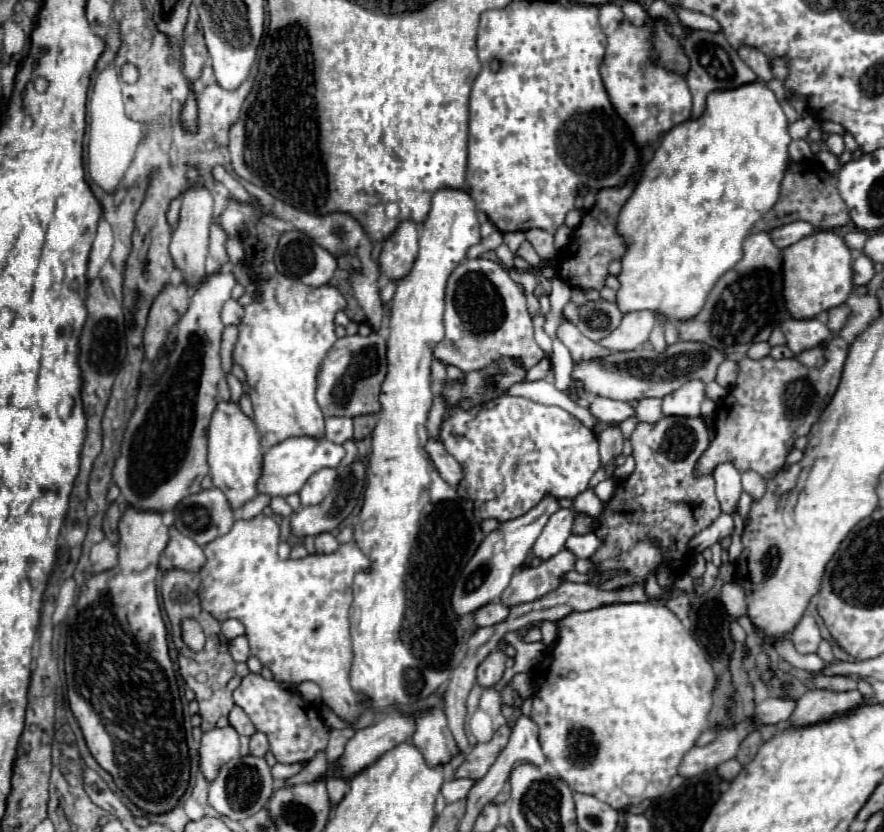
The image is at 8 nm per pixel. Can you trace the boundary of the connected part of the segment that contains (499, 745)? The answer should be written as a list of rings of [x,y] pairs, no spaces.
[[[502,725],[494,734],[494,737],[486,743],[478,743],[472,747],[472,751],[466,755],[466,761],[460,765],[460,769],[454,773],[454,777],[468,777],[468,779],[480,779],[490,769],[490,765],[496,761],[500,751],[506,747],[510,739],[510,727]]]

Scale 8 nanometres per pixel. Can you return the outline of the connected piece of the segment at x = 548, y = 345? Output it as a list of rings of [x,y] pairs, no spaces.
[[[538,315],[538,317],[536,317],[536,323],[534,323],[534,325],[536,325],[536,327],[534,327],[534,329],[536,329],[536,343],[542,347],[542,351],[544,351],[546,355],[552,357],[552,339],[542,331],[542,323],[544,323],[544,317]]]

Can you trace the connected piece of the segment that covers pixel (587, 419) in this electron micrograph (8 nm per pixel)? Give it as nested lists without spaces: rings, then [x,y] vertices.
[[[542,379],[542,381],[532,381],[532,383],[516,383],[506,393],[510,393],[510,395],[522,395],[522,397],[528,397],[528,399],[532,399],[536,403],[544,403],[544,405],[558,405],[558,407],[570,411],[574,417],[578,417],[590,429],[598,423],[588,409],[578,407],[568,395],[564,395],[562,391],[558,391],[554,387],[552,379]]]

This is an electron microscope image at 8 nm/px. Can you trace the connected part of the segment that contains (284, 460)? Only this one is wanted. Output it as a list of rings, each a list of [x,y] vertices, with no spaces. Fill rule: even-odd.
[[[290,437],[274,447],[270,447],[262,457],[262,475],[258,477],[258,493],[268,497],[288,497],[298,493],[306,479],[324,469],[324,467],[338,467],[344,457],[344,447],[332,443],[328,439],[310,439],[310,437]]]

